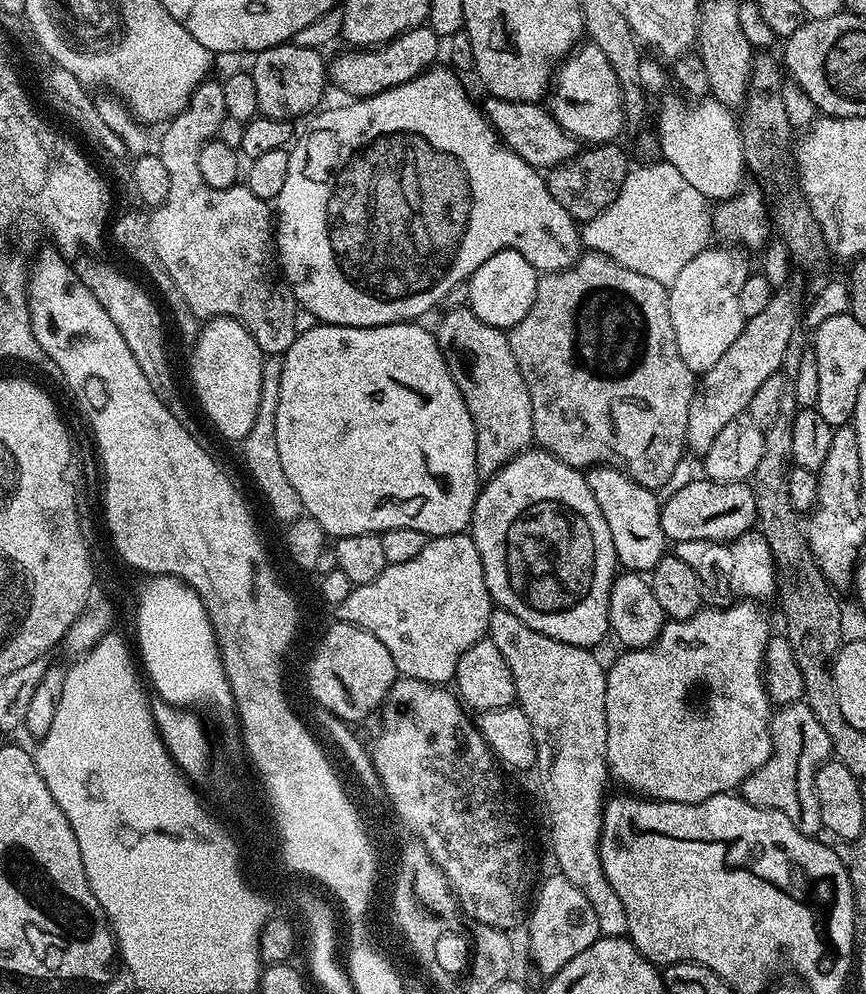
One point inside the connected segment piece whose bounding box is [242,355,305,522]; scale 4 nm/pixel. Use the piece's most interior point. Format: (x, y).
(260, 446)

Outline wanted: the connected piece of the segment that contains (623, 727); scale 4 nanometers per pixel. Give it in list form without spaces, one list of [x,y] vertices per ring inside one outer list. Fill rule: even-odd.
[[[732,602],[729,608],[708,608],[694,613],[685,620],[668,620],[662,634],[649,648],[634,648],[621,651],[621,656],[606,668],[606,754],[608,767],[613,781],[625,784],[629,793],[649,800],[682,802],[697,804],[711,796],[723,792],[731,793],[739,789],[740,784],[751,772],[758,770],[772,757],[772,735],[770,721],[774,705],[768,698],[768,689],[764,687],[764,651],[768,645],[770,629],[768,620],[752,602]]]

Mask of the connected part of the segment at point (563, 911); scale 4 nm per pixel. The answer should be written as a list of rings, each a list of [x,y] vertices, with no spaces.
[[[559,874],[548,876],[541,882],[540,893],[537,896],[535,893],[527,924],[528,948],[532,951],[532,960],[536,963],[537,970],[544,978],[550,978],[558,970],[562,970],[562,966],[566,966],[570,958],[578,958],[582,950],[589,948],[601,937],[598,917],[594,915],[594,909],[586,899],[586,894],[582,894],[582,890],[578,890],[578,886],[570,882],[570,878]]]

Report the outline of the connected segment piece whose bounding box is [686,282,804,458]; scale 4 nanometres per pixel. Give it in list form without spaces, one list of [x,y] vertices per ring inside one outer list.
[[[789,282],[788,284],[782,286],[781,289],[773,291],[770,302],[766,302],[766,307],[764,307],[759,314],[754,314],[754,318],[744,321],[744,329],[742,330],[742,334],[738,334],[738,338],[734,338],[734,342],[730,346],[730,350],[726,350],[726,354],[722,354],[722,358],[718,358],[718,362],[714,362],[714,366],[710,366],[710,370],[703,373],[703,375],[699,377],[698,383],[696,385],[696,393],[690,402],[690,414],[688,415],[688,425],[686,426],[686,434],[688,435],[686,448],[689,453],[697,452],[697,457],[703,458],[710,450],[710,445],[714,442],[714,438],[718,438],[719,432],[725,428],[726,422],[730,422],[735,418],[735,416],[742,416],[747,413],[750,398],[754,398],[754,394],[758,390],[758,386],[762,386],[762,382],[766,382],[766,378],[770,378],[770,374],[781,371],[784,362],[784,351],[786,350],[786,346],[790,346],[790,338],[795,332],[798,331],[800,313],[802,310],[802,304],[800,308],[802,294],[804,295],[803,289],[801,288],[800,290],[799,286],[796,285],[795,282]]]

